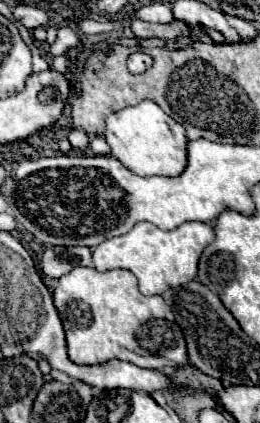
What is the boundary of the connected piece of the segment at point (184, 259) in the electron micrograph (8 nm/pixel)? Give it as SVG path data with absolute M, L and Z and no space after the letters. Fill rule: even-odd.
M139 222L127 234L117 238L107 238L99 246L95 246L93 262L99 272L111 268L131 270L139 280L141 294L153 296L195 280L201 252L211 242L213 242L213 228L207 222L185 222L171 232L159 230L149 222Z

